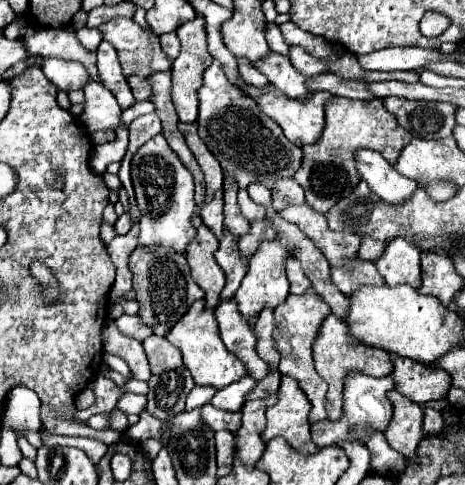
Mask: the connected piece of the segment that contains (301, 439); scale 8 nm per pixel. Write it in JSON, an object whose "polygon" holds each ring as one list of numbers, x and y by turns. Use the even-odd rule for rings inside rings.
{"polygon":[[283,376,279,386,279,402,267,410,267,426,261,434,263,442,281,436,303,455,319,452,309,432,309,412,311,404,299,390,297,382,289,376]]}

